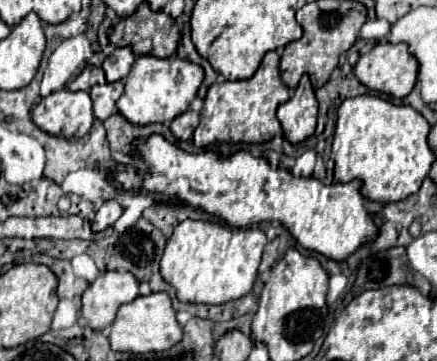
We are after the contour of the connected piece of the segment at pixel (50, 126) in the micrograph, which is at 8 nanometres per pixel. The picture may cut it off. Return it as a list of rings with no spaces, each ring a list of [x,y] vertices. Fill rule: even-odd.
[[[54,91],[32,109],[32,121],[56,137],[84,137],[94,121],[92,99],[86,91]]]

